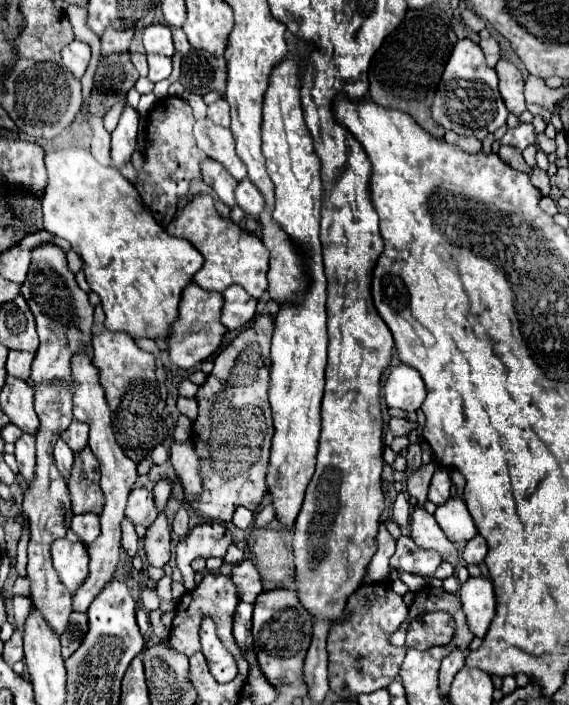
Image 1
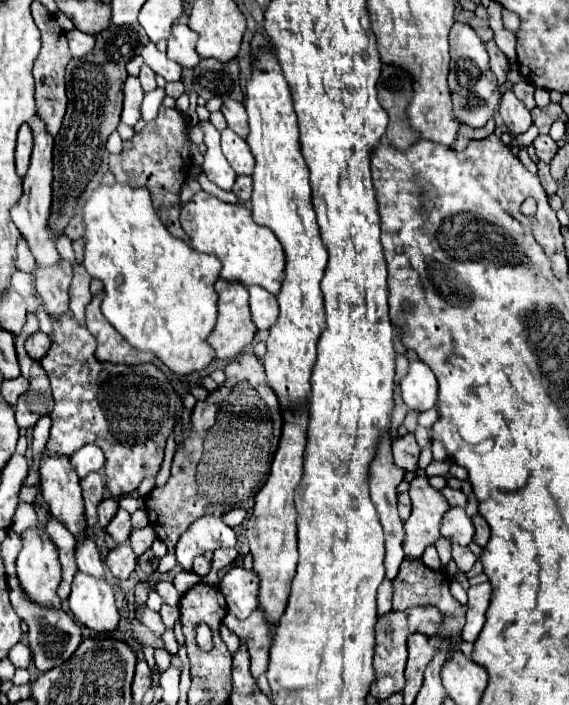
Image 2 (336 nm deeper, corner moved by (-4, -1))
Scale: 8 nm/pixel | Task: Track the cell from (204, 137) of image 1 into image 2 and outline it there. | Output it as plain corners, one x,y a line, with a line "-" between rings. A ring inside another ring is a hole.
226,128
226,130
222,130
220,146
222,146
222,152
236,174
248,174
248,176
252,174
254,156
252,156
246,140
242,140
238,134
234,134
230,128

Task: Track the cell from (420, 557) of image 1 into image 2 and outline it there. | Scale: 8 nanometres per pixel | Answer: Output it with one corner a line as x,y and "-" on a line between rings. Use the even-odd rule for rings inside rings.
456,544
452,546
452,558
454,558
454,562
456,562
460,572
468,572
474,566
474,562
476,562
476,556
468,548
456,546

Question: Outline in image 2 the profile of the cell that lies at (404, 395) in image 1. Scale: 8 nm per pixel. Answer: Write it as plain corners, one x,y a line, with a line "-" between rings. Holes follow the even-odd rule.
412,360
408,374
400,382
402,400
408,408
424,412
430,410
438,400
438,382
434,372
420,360

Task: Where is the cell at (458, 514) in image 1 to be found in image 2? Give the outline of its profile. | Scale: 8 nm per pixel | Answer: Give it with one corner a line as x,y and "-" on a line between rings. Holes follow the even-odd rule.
450,508
444,514
444,522
440,526
440,534
448,538
452,544
468,546
474,536
474,526
470,516
466,514
464,508

